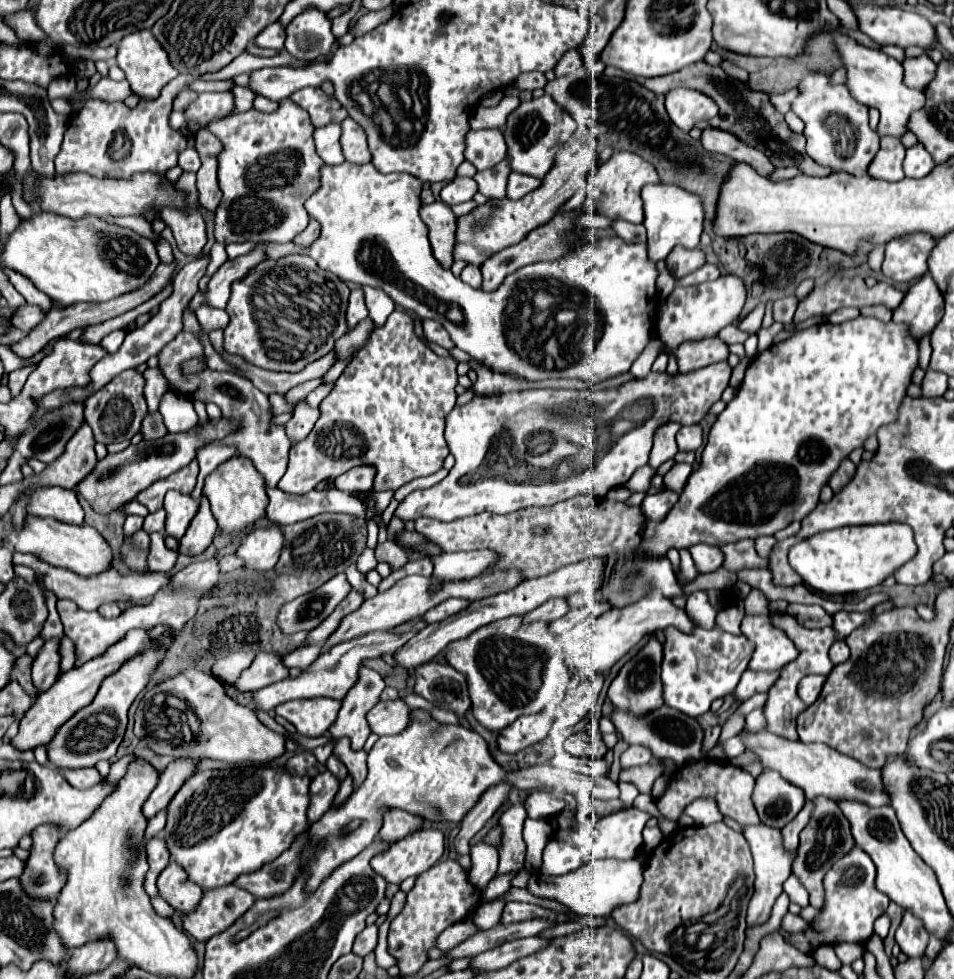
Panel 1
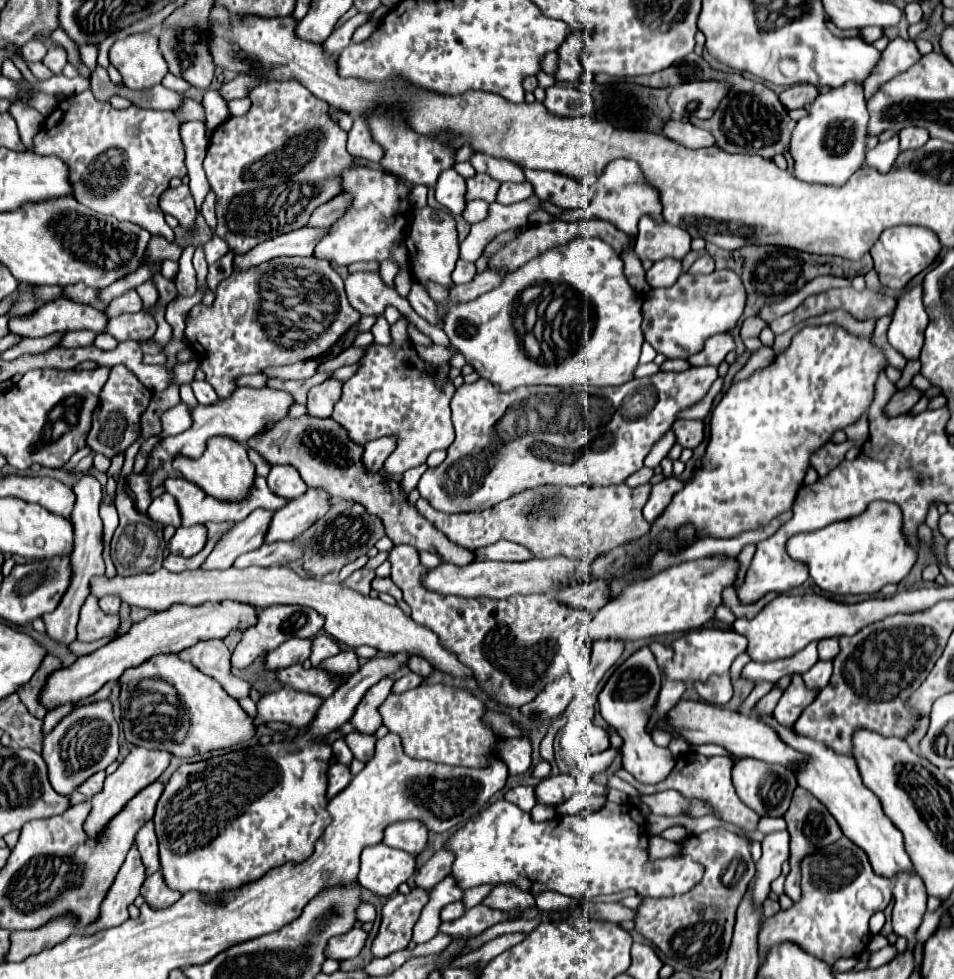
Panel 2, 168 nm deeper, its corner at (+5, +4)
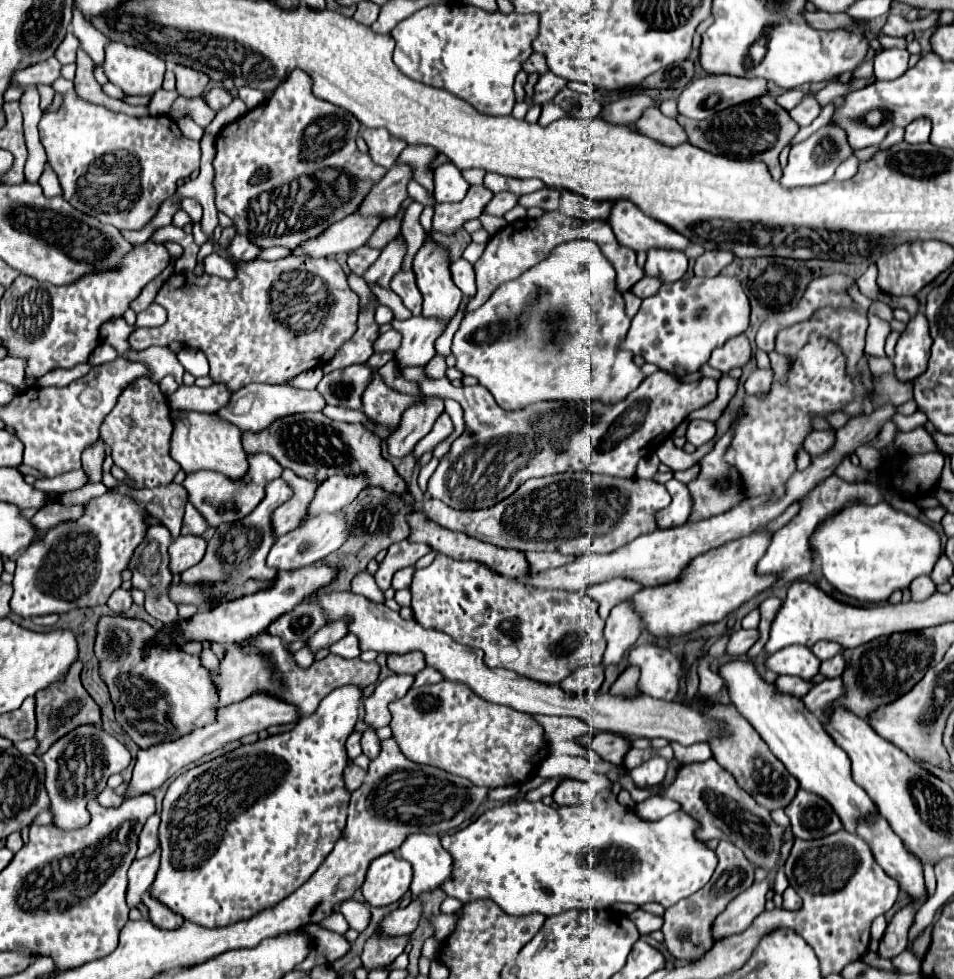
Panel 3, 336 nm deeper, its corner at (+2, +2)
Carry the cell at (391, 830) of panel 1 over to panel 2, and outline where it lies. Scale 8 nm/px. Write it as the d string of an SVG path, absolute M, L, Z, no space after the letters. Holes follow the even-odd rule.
M400 820L384 830L384 844L410 854L420 854L426 848L428 830L418 820Z

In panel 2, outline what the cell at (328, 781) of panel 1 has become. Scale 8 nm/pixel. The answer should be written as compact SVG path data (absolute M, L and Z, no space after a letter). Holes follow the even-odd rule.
M332 764L328 768L328 790L326 790L326 798L334 798L340 790L344 790L348 786L348 782L352 780L352 774L348 770L348 766L344 764Z

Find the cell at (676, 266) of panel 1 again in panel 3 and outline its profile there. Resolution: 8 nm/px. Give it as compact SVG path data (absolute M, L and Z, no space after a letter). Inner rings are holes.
M643 276L643 278L631 288L631 292L633 292L635 296L639 296L639 298L649 298L649 296L653 296L653 294L657 292L659 286L661 286L659 280L653 280L653 278L649 278L649 276Z

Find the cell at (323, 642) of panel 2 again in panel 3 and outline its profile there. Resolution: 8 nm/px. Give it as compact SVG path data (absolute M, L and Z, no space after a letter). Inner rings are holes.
M349 634L349 636L341 638L337 644L333 644L329 650L331 650L331 654L337 654L341 658L357 658L361 654L359 638L355 634Z

